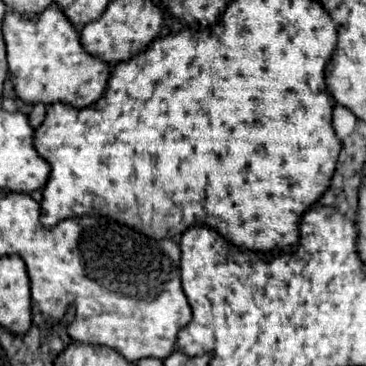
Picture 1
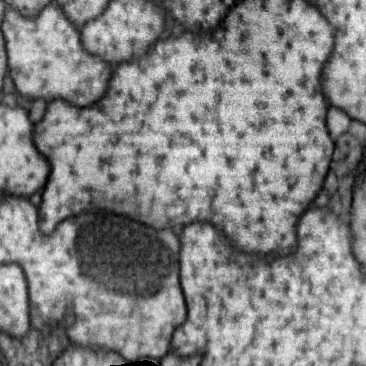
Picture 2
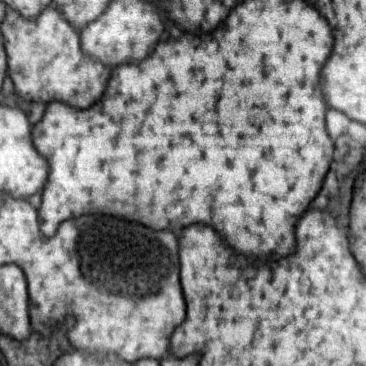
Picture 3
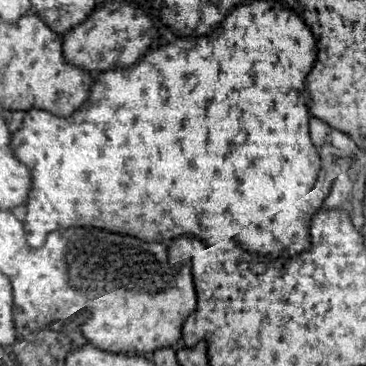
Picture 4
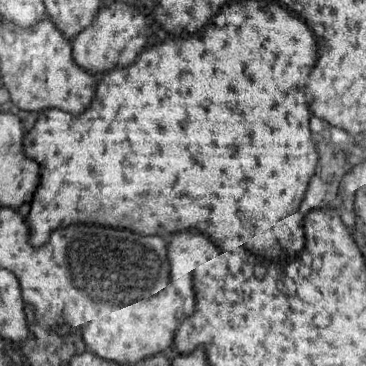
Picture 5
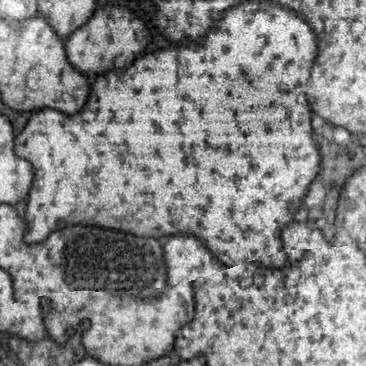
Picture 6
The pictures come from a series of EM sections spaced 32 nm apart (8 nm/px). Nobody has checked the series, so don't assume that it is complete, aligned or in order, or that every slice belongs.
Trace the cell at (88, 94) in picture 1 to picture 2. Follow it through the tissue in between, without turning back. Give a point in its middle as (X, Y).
(46, 55)

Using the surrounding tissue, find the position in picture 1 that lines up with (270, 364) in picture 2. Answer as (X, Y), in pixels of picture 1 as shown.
(273, 362)

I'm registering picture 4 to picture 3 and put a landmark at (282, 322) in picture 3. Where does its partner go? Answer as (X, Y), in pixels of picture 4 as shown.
(291, 313)

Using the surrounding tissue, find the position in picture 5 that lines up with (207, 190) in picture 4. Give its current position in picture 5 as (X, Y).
(215, 185)

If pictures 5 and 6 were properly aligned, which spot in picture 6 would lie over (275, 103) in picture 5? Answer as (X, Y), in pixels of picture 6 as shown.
(274, 101)

